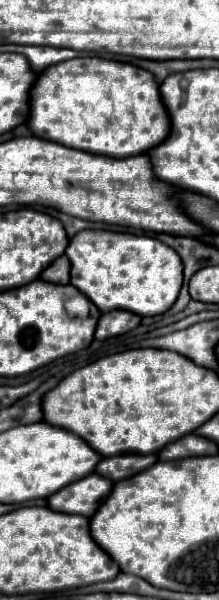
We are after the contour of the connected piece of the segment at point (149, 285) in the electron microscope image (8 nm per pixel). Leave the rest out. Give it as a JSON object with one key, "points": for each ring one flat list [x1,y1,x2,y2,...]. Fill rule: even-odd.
{"points":[[81,231,65,255,71,259,71,283,87,295,101,313,129,309,141,317,165,313,179,295,183,283,183,263,175,249,153,237,137,237,115,231]]}

